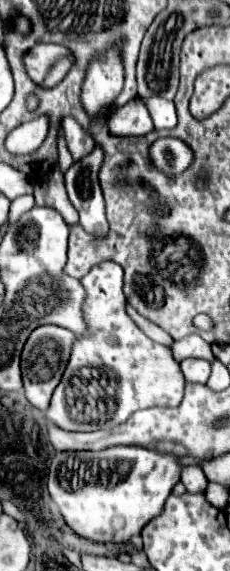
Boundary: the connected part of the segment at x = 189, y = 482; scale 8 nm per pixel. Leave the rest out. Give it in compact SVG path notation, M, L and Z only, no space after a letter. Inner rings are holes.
M188 465L182 471L182 483L186 485L188 493L204 493L208 487L208 479L198 465Z

